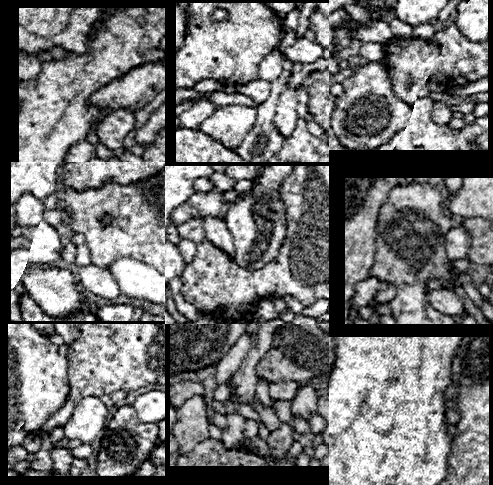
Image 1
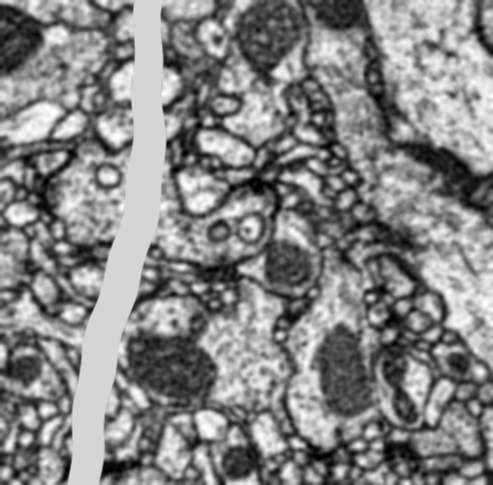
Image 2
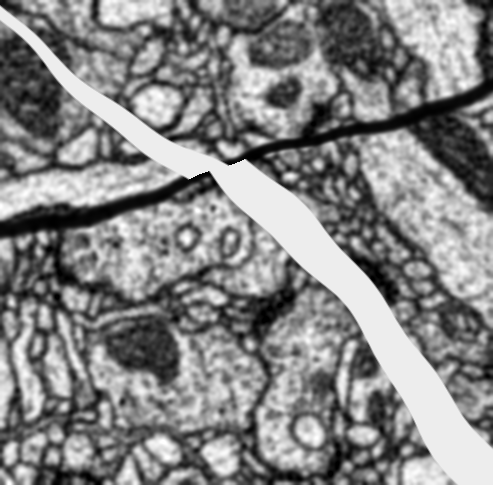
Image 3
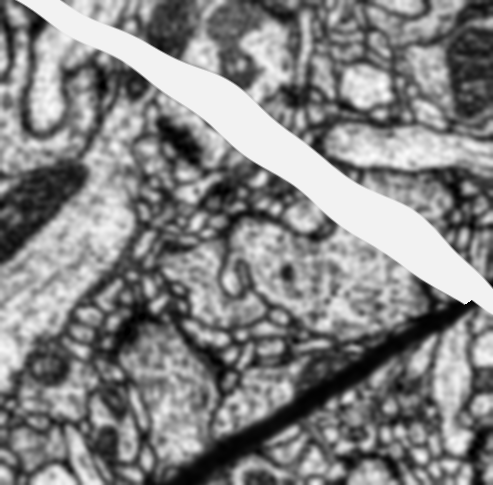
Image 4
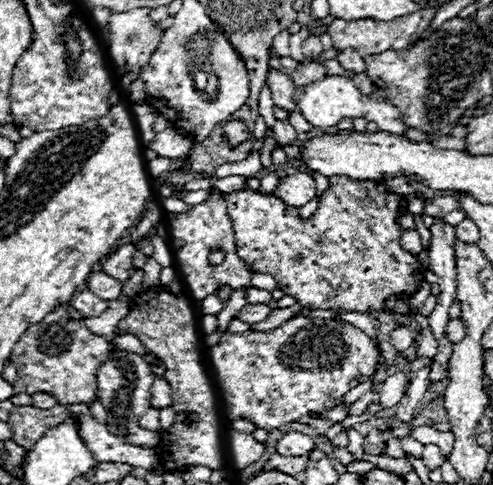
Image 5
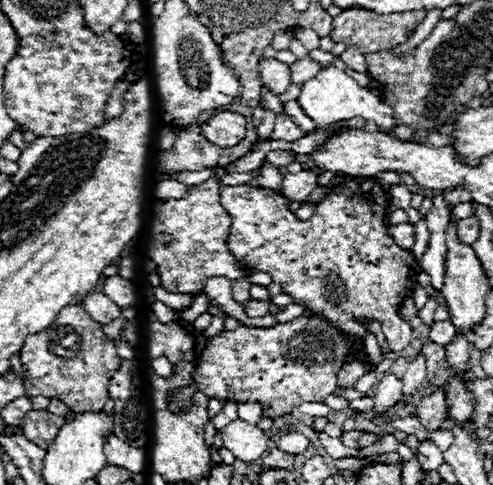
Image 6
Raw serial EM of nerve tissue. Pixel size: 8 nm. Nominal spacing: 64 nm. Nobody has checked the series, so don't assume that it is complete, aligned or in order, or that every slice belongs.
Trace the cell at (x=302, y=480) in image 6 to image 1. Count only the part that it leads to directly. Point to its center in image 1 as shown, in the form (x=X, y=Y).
(x=192, y=427)

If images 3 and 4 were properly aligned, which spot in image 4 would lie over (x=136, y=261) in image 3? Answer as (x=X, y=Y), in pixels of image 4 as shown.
(x=339, y=298)

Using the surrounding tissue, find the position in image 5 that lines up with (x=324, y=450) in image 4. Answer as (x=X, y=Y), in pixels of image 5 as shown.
(x=335, y=461)

